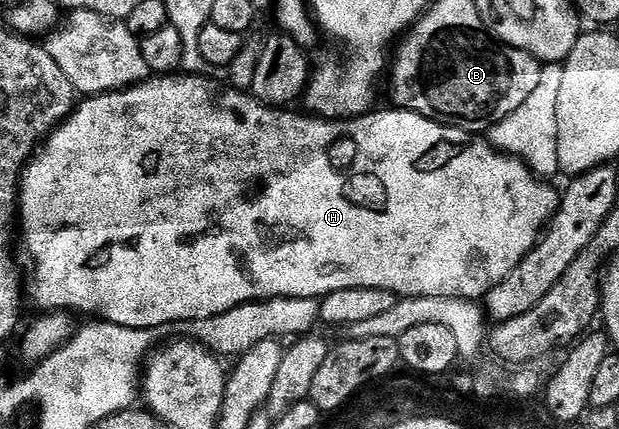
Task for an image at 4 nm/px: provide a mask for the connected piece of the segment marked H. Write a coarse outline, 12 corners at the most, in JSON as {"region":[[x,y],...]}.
{"region":[[186,72],[27,163],[39,312],[483,300],[561,194]]}

